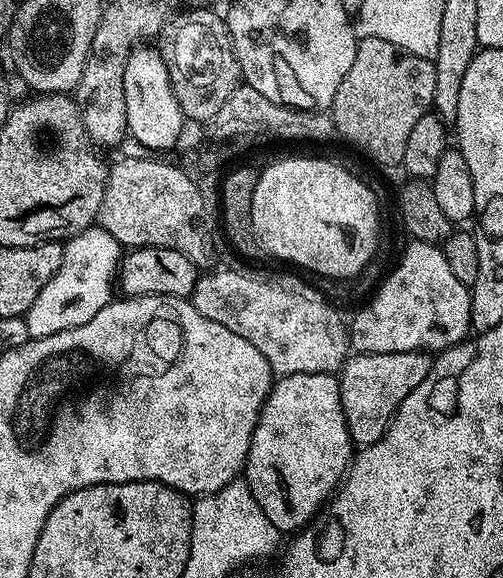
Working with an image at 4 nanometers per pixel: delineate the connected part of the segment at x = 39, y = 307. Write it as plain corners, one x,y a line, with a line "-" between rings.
84,229
77,237
71,238
64,245
62,267
58,267
50,283
46,283
46,287
38,291
38,299
34,299
34,303
23,316
29,338
54,335
58,331
90,323
90,319
94,319
94,315
98,315
98,311
102,311
102,307
113,300
114,274
121,260
122,246
114,239
114,235
104,229

